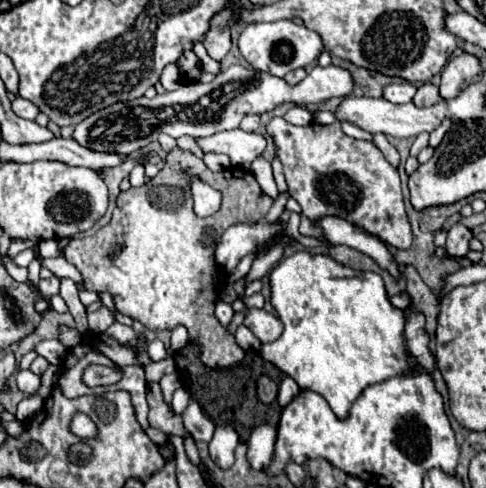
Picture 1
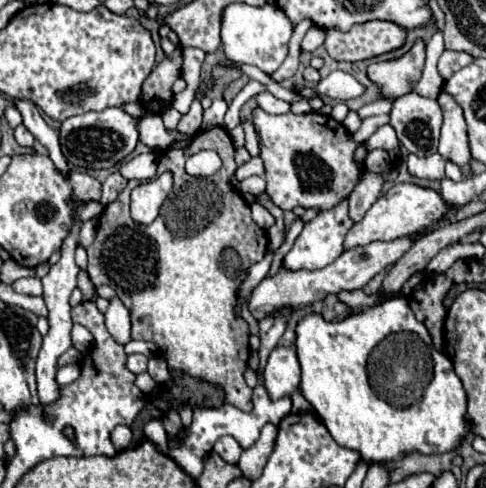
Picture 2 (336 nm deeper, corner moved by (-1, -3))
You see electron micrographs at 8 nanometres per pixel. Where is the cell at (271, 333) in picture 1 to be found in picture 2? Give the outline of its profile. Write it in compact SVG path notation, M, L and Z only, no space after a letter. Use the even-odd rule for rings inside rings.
M276 347L264 371L264 387L268 389L272 399L280 399L292 395L300 383L300 363L296 351L290 347Z

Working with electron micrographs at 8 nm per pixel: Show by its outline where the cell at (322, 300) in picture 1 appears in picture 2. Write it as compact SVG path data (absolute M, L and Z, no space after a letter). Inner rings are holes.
M404 297L384 299L382 303L360 313L346 315L340 321L326 321L320 315L304 315L296 325L294 347L302 365L300 393L308 403L312 403L334 441L342 447L356 449L366 463L392 463L410 451L420 451L426 455L446 453L458 447L460 439L468 435L468 423L464 421L466 393L458 375L454 373L452 361L442 351L432 347L426 327L416 321ZM388 339L394 339L394 349L378 351L378 369L374 369L372 377L368 367L370 355Z

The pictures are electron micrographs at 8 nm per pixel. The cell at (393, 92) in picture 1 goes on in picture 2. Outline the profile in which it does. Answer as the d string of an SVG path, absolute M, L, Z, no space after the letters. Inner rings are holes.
M332 71L326 79L320 79L316 89L296 89L296 93L304 95L304 97L328 95L338 101L348 101L354 97L360 97L360 95L364 95L364 91L366 91L366 87L362 83L358 83L350 73L344 73L344 71Z

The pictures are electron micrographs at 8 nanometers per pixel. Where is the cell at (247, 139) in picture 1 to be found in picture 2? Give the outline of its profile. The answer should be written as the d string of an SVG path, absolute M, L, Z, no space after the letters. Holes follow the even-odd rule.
M156 115L156 117L144 117L138 125L138 131L140 131L140 141L152 149L158 149L158 151L168 151L168 147L188 147L190 143L190 135L186 133L180 133L178 129L166 129L162 119Z

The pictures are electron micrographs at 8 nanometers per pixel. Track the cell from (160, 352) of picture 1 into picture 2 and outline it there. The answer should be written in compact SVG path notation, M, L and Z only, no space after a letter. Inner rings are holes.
M130 355L128 357L128 369L132 373L144 373L148 369L148 357L146 355Z

